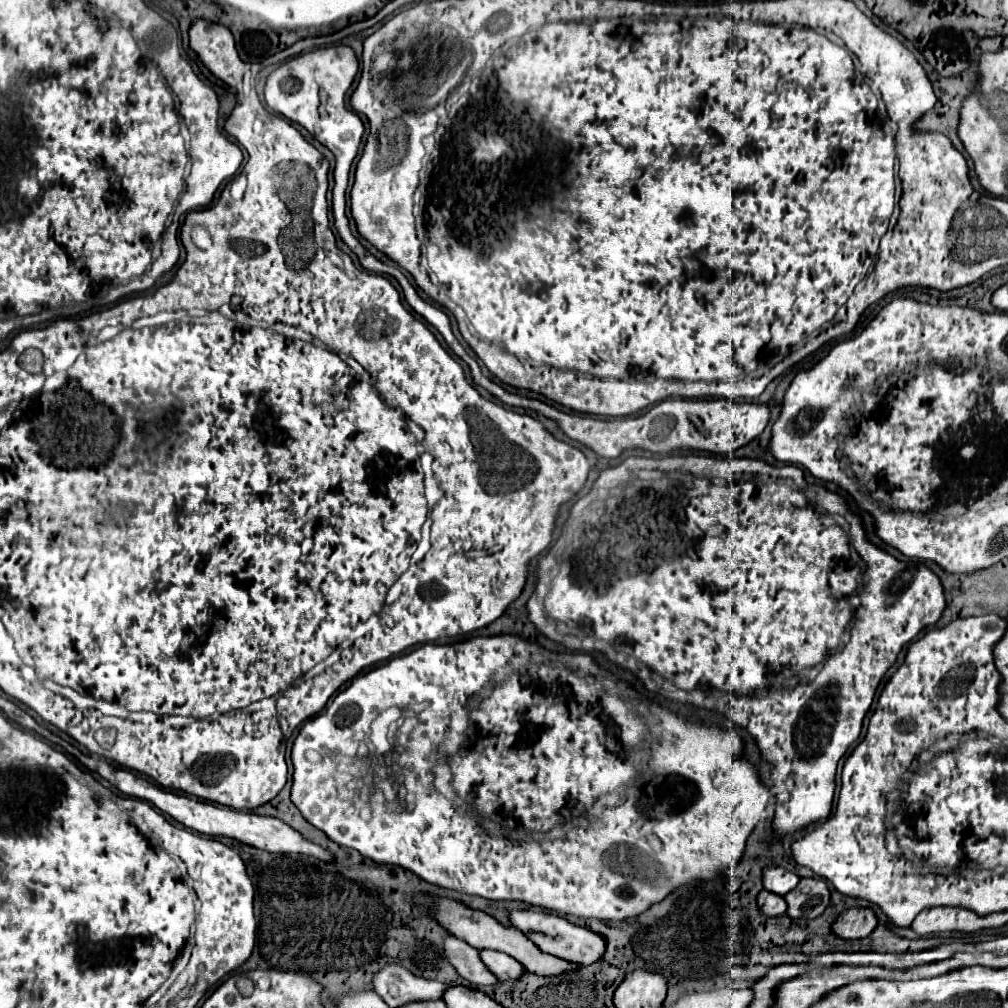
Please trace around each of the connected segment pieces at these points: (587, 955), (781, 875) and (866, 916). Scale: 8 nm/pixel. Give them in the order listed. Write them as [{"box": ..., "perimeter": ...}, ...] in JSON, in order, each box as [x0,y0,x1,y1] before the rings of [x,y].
[{"box":[509,910,605,964],"perimeter":[[[511,910],[509,920],[511,920],[511,926],[521,930],[541,952],[553,954],[557,958],[565,958],[567,962],[593,964],[605,952],[605,940],[599,934],[595,934],[583,926],[575,926],[561,916],[547,914],[547,912],[533,912],[533,910]]]},{"box":[763,866,799,896],"perimeter":[[[765,866],[763,868],[763,886],[769,892],[785,896],[789,890],[793,890],[797,886],[797,882],[799,882],[799,876],[785,870],[785,868],[779,868],[779,866]]]},{"box":[833,908,877,940],"perimeter":[[[849,908],[841,912],[833,924],[833,932],[845,940],[865,938],[877,926],[877,916],[871,908]]]}]

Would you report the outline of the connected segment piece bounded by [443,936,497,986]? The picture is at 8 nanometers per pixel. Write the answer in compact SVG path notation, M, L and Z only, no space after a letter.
M445 936L443 938L443 950L445 950L445 958L449 960L449 964L471 984L495 984L497 978L489 972L489 968L485 968L485 964L481 964L479 958L479 950L465 944L463 940L455 938L455 936Z

